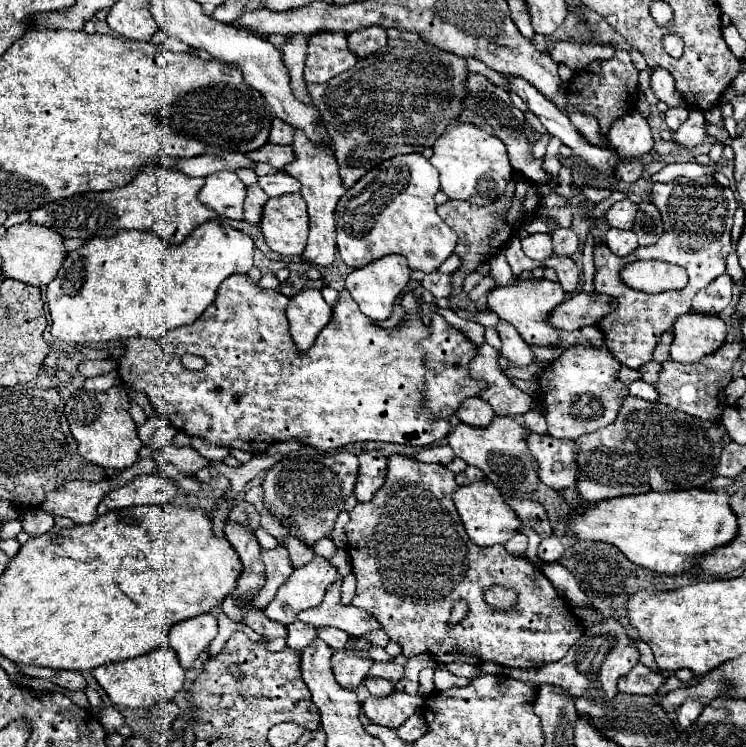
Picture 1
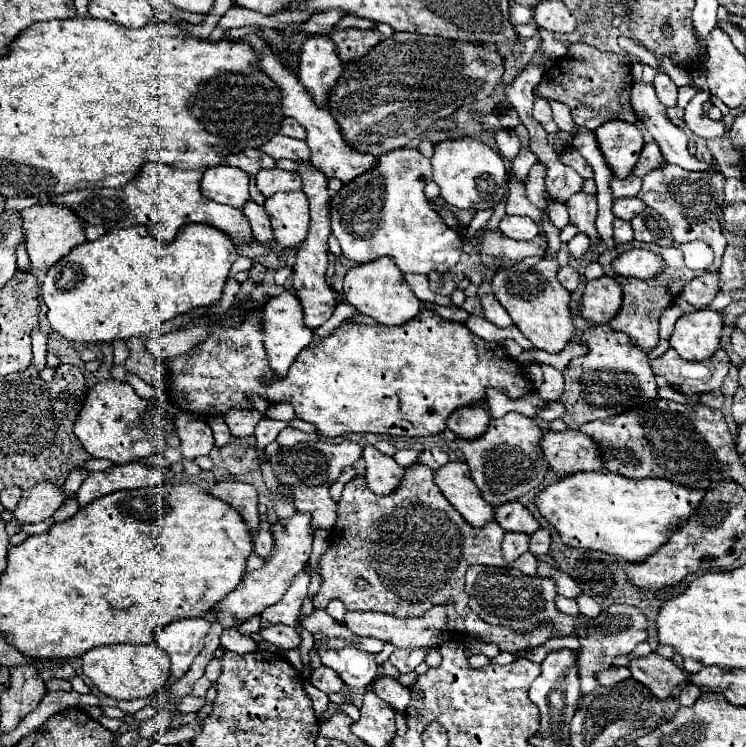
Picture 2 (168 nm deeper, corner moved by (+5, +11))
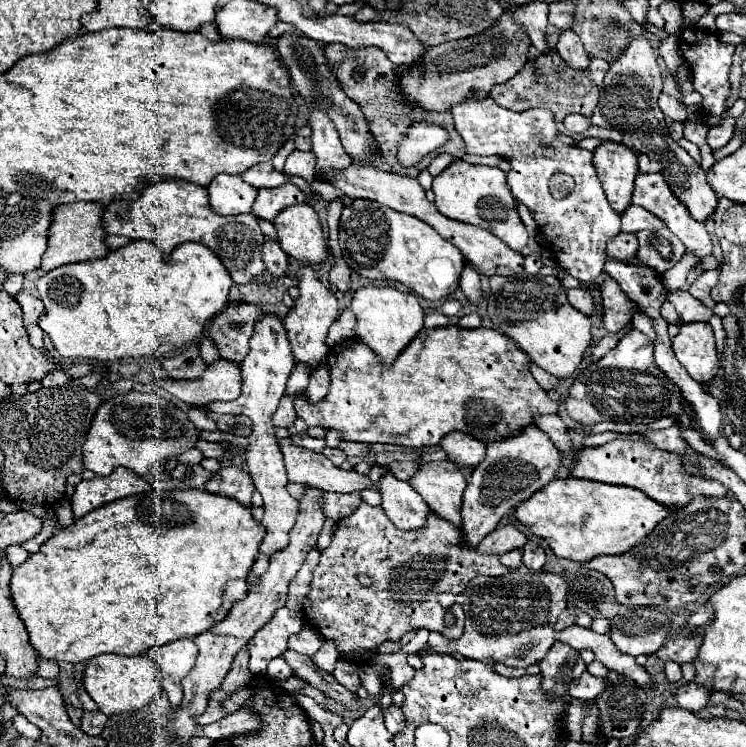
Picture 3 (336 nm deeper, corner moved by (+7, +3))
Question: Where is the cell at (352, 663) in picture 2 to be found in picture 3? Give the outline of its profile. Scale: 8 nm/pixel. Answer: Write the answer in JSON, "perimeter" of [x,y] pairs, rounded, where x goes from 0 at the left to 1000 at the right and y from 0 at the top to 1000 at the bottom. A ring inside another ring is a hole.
{"perimeter":[[[409,838],[401,849],[393,849],[387,854],[387,870],[406,876],[406,878],[417,878],[430,867],[433,859],[433,851],[422,841]]]}

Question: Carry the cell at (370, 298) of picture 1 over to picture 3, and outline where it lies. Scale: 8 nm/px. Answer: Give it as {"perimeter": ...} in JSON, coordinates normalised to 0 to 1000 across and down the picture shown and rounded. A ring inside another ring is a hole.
{"perimeter":[[[489,383],[473,391],[471,415],[479,426],[473,450],[484,452],[508,479],[513,490],[527,487],[527,482],[535,477],[535,471],[562,447],[567,439],[567,415],[562,410],[562,402],[551,391],[538,391],[524,383]]]}

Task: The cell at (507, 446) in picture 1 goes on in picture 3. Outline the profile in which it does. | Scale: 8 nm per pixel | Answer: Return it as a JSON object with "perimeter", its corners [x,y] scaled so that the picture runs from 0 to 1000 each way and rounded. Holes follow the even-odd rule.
{"perimeter":[[[706,570],[690,586],[653,594],[653,613],[639,627],[634,627],[631,645],[621,661],[621,701],[615,707],[618,712],[623,712],[623,723],[629,723],[629,728],[634,728],[637,734],[655,712],[666,707],[666,701],[682,683],[736,648],[747,637],[749,624],[749,602],[720,570]]]}

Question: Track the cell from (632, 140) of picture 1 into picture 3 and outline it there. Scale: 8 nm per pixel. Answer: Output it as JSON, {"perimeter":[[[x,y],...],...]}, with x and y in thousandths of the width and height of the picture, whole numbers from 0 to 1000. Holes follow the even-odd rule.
{"perimeter":[[[808,190],[795,203],[795,220],[819,278],[827,286],[835,286],[840,276],[846,276],[849,241],[857,228],[854,206],[838,193]]]}

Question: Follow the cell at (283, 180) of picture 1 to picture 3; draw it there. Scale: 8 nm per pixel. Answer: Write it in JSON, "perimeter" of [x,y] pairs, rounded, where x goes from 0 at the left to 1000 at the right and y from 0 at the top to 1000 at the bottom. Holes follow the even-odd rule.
{"perimeter":[[[382,246],[377,252],[350,252],[336,284],[350,295],[366,297],[371,284],[403,270],[409,270],[409,260],[395,246]]]}

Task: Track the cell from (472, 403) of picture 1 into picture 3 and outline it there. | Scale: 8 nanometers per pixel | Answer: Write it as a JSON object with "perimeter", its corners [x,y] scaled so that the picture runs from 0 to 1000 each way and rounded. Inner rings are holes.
{"perimeter":[[[621,578],[599,581],[591,589],[591,600],[599,605],[602,616],[610,618],[613,624],[637,627],[650,613],[650,594],[642,592],[642,589],[629,586]]]}

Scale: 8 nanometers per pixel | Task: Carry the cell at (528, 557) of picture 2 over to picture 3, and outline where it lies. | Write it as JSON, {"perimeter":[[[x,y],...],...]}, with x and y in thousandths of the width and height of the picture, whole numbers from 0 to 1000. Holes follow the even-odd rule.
{"perimeter":[[[484,672],[484,677],[454,699],[444,728],[430,739],[430,752],[420,763],[414,795],[406,803],[406,830],[425,841],[436,857],[446,857],[454,881],[481,888],[476,877],[500,873],[513,859],[532,859],[554,841],[575,841],[591,846],[602,857],[621,849],[623,822],[618,809],[607,809],[610,838],[597,838],[597,814],[586,798],[591,793],[618,795],[626,779],[637,771],[674,771],[682,760],[669,752],[669,744],[642,742],[621,728],[621,715],[613,704],[578,688],[570,707],[540,712],[511,685],[511,680]],[[481,768],[492,768],[500,784],[487,787],[479,779]]]}

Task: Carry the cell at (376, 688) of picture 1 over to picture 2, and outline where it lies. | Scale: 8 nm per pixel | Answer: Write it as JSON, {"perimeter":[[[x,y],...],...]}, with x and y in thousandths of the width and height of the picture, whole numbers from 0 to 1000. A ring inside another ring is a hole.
{"perimeter":[[[508,905],[497,913],[497,918],[500,918],[503,929],[508,929],[519,942],[524,942],[529,948],[529,953],[543,953],[548,937],[551,937],[551,929],[548,929],[546,918],[532,913],[532,908]]]}

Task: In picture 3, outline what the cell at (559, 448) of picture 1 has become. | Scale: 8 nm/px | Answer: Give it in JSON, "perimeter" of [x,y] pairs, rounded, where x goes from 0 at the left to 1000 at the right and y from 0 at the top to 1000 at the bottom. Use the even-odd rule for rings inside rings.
{"perimeter":[[[822,589],[811,597],[798,600],[782,600],[773,605],[773,616],[765,624],[765,632],[771,640],[784,643],[800,643],[808,648],[832,648],[832,651],[849,651],[867,661],[873,669],[889,675],[891,680],[908,683],[926,672],[929,664],[975,664],[977,656],[969,648],[961,648],[961,643],[945,643],[945,637],[929,637],[926,632],[918,632],[913,613],[902,610],[902,605],[886,605],[886,600],[875,600],[873,594],[865,594],[862,589]]]}

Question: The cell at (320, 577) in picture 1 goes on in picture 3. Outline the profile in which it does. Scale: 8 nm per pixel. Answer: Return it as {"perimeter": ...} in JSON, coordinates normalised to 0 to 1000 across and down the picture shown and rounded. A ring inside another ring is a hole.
{"perimeter":[[[374,814],[371,822],[363,827],[361,835],[355,835],[342,851],[334,857],[334,897],[336,902],[347,905],[355,902],[361,884],[382,876],[385,870],[385,854],[390,849],[403,846],[406,841],[406,827],[403,822],[387,817],[387,814]]]}

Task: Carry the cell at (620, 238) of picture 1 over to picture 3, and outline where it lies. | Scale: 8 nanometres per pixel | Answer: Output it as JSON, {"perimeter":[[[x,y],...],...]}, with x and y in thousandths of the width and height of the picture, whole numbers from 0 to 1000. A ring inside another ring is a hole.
{"perimeter":[[[827,313],[822,321],[816,321],[814,327],[814,343],[822,348],[832,348],[832,351],[843,351],[854,343],[854,316],[851,313]]]}

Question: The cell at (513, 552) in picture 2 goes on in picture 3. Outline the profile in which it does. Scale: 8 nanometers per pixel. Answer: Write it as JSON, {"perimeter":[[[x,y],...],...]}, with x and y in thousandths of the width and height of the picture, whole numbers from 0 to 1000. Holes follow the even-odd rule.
{"perimeter":[[[685,736],[685,739],[677,739],[677,742],[672,742],[669,744],[669,750],[672,750],[672,755],[674,758],[680,758],[680,760],[685,760],[685,763],[690,763],[693,758],[698,758],[698,736]]]}

